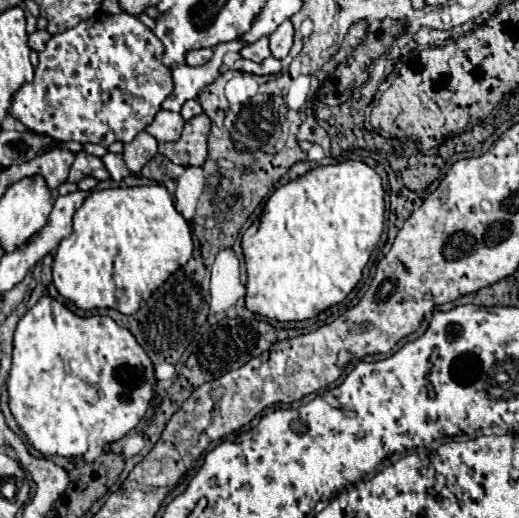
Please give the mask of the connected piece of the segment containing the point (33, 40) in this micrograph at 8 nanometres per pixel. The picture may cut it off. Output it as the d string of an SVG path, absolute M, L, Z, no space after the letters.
M34 31L28 39L28 45L34 49L34 51L42 51L46 47L46 41L50 39L50 33L48 31Z

